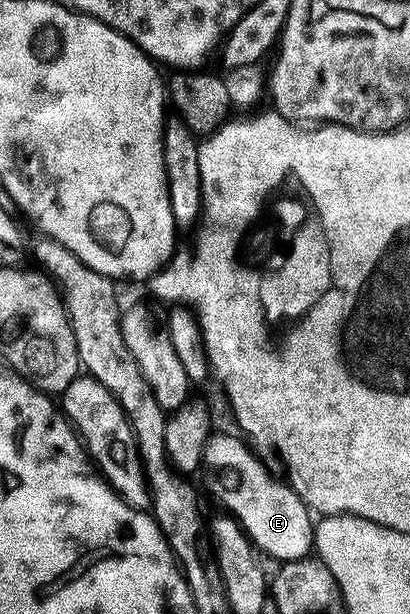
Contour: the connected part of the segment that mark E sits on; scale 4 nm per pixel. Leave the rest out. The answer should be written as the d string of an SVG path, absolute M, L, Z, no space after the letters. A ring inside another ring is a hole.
M213 433L204 446L203 465L206 470L208 466L208 482L217 500L224 505L221 507L239 522L257 551L267 557L279 559L282 563L309 557L314 546L313 515L287 481L280 479L279 482L252 455L253 447L243 437L240 438Z

